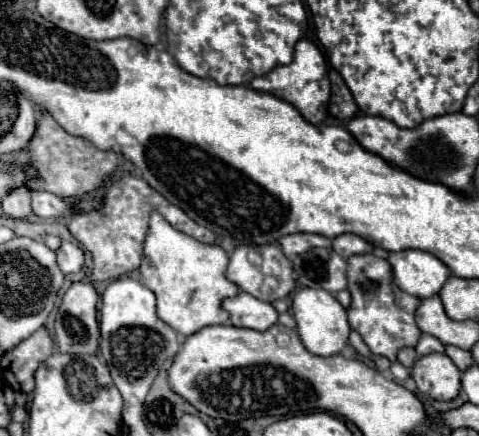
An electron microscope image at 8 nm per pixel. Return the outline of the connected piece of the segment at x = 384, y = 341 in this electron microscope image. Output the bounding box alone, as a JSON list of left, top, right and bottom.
[348,253,420,361]

